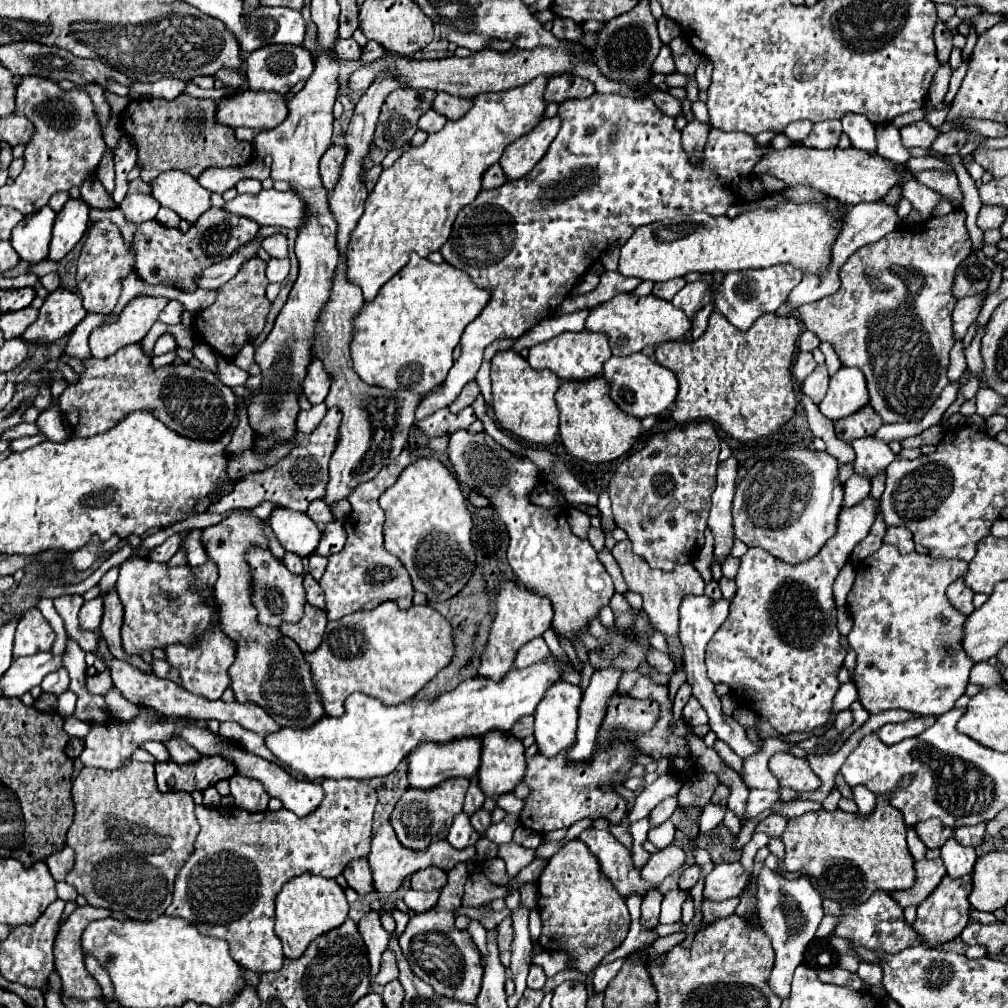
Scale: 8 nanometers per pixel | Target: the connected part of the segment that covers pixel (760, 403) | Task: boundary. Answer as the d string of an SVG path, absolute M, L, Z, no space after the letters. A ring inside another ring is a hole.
M713 311L709 319L709 327L701 339L691 343L683 343L683 341L661 343L655 349L655 359L665 369L673 371L679 381L679 393L675 399L675 407L671 411L673 421L679 425L693 423L693 421L717 423L721 431L725 431L729 437L741 443L757 441L761 437L769 437L777 433L795 415L797 409L791 365L793 365L793 355L799 335L801 335L799 323L793 315L777 317L775 313L771 315L767 313L765 317L759 317L749 331L741 333L739 329L733 329L733 325L729 325L729 321L721 317L721 313Z

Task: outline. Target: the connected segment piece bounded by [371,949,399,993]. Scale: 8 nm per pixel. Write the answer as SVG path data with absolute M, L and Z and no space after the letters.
M387 949L387 951L383 953L381 971L379 971L379 975L373 979L373 987L371 987L371 989L381 993L381 987L385 987L389 981L397 979L397 973L399 973L399 969L397 969L397 959L395 959L393 951L391 951L391 949Z

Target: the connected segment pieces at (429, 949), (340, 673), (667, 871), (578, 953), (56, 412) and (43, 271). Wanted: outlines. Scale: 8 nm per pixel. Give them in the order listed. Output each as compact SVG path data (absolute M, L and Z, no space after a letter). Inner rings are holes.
M461 863L457 865L457 869L453 869L453 873L447 873L447 877L449 881L441 891L437 905L431 911L413 915L409 919L405 933L399 937L399 947L405 953L411 971L425 983L433 985L437 993L441 993L443 997L453 997L457 1001L475 1003L477 993L481 989L481 975L483 975L481 957L471 935L455 927L455 907L451 905L451 899L463 899L463 887L469 877L469 871L465 863Z
M385 601L373 611L357 611L337 621L329 621L323 643L313 653L307 653L307 663L327 715L341 717L345 713L343 703L351 693L365 693L383 701L385 705L397 705L401 701L413 699L443 667L451 663L453 653L453 625L433 607L413 605L411 609L403 611L395 601Z
M669 845L663 851L657 851L649 857L649 861L645 863L645 867L641 869L641 877L645 877L645 881L659 885L667 875L671 875L673 871L681 869L687 861L687 855L683 849Z
M579 839L569 841L549 859L549 865L539 877L537 907L543 921L539 945L543 949L565 951L569 967L583 975L591 975L601 959L621 945L629 931L629 911L625 901L615 893L609 881L603 881L597 869L597 859Z
M57 405L47 407L39 419L37 427L43 435L47 435L51 441L67 441L71 437L71 429L65 425L65 415Z
M45 259L45 261L29 267L27 271L33 273L33 275L37 275L37 277L43 277L43 275L47 275L47 273L51 273L51 271L57 271L57 269L59 269L59 263L51 263L51 261Z

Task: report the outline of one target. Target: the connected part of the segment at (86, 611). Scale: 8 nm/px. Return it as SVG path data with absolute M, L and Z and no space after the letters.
M101 597L83 603L81 613L79 613L79 621L81 621L83 629L89 629L89 631L99 629L101 617L103 617L103 599Z

